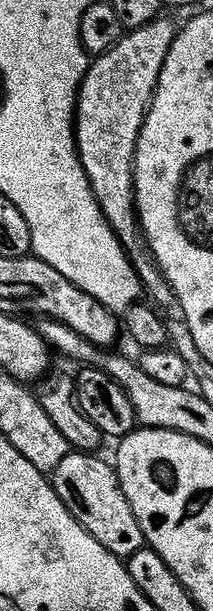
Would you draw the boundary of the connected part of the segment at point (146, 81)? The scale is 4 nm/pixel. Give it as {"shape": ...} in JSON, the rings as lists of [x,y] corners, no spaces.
{"shape":[[[157,17],[146,25],[125,30],[109,51],[103,51],[89,62],[76,93],[74,116],[76,152],[90,181],[90,189],[113,233],[120,238],[124,250],[131,256],[141,288],[149,295],[147,298],[161,308],[173,306],[176,295],[152,262],[152,256],[142,249],[142,236],[132,197],[132,162],[144,114],[156,88],[158,73],[162,70],[162,61],[166,61],[166,53],[178,30],[177,24],[164,18]]]}

